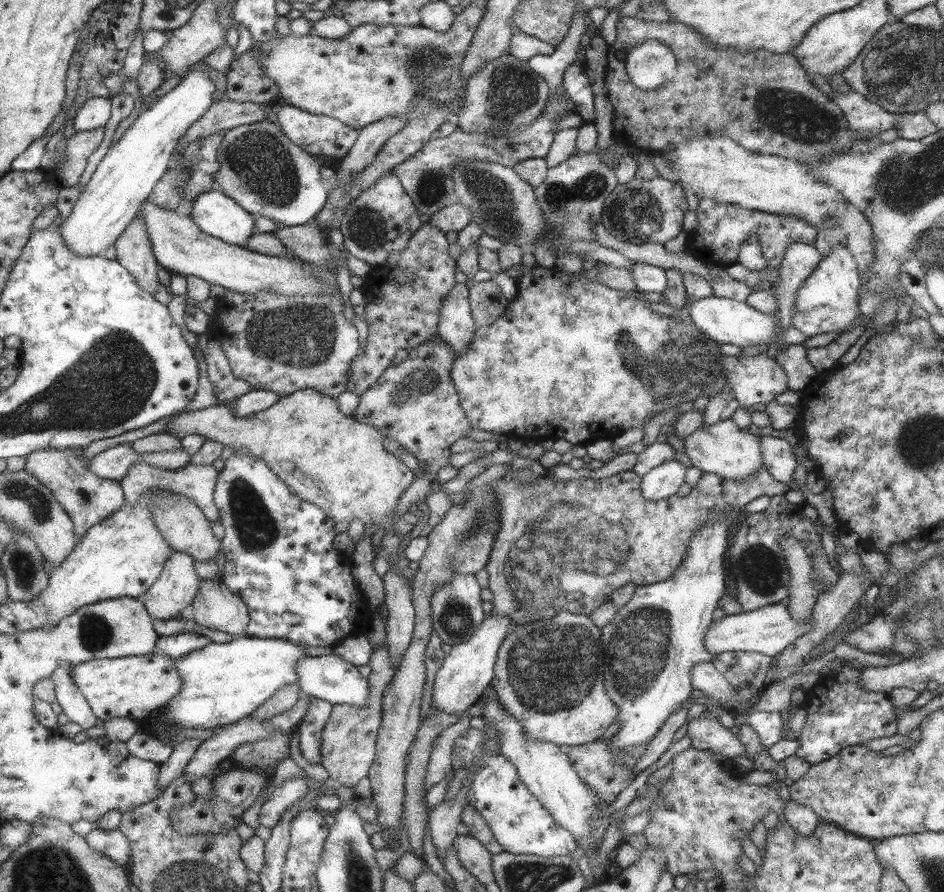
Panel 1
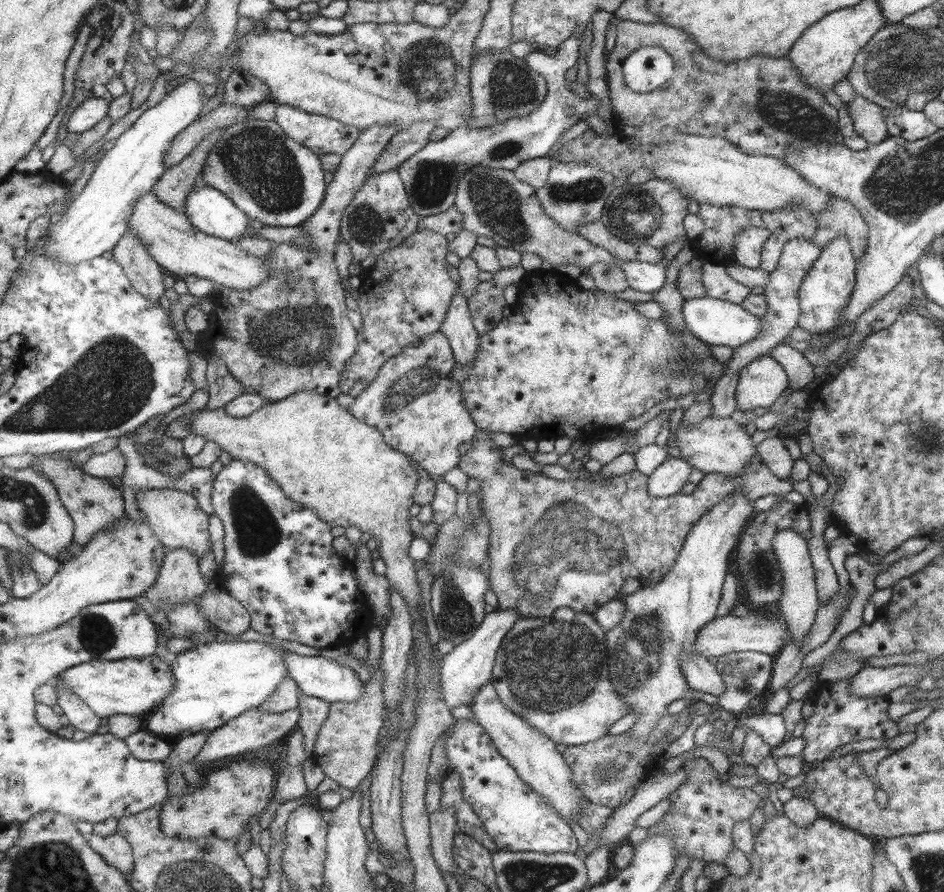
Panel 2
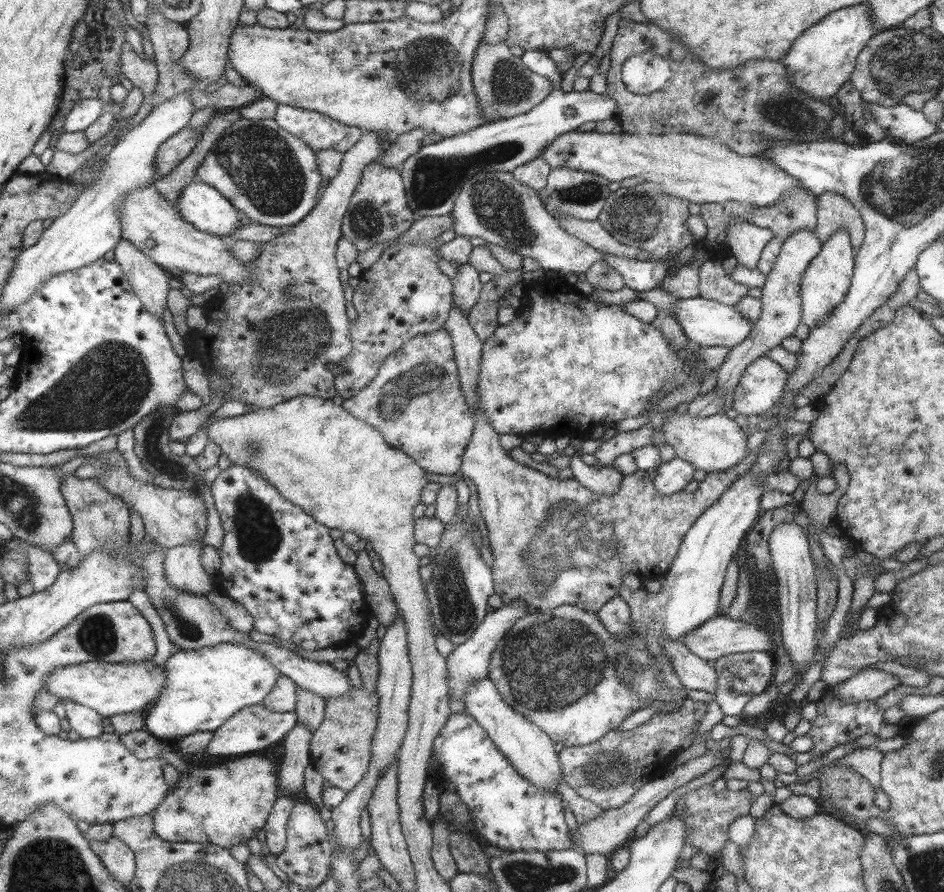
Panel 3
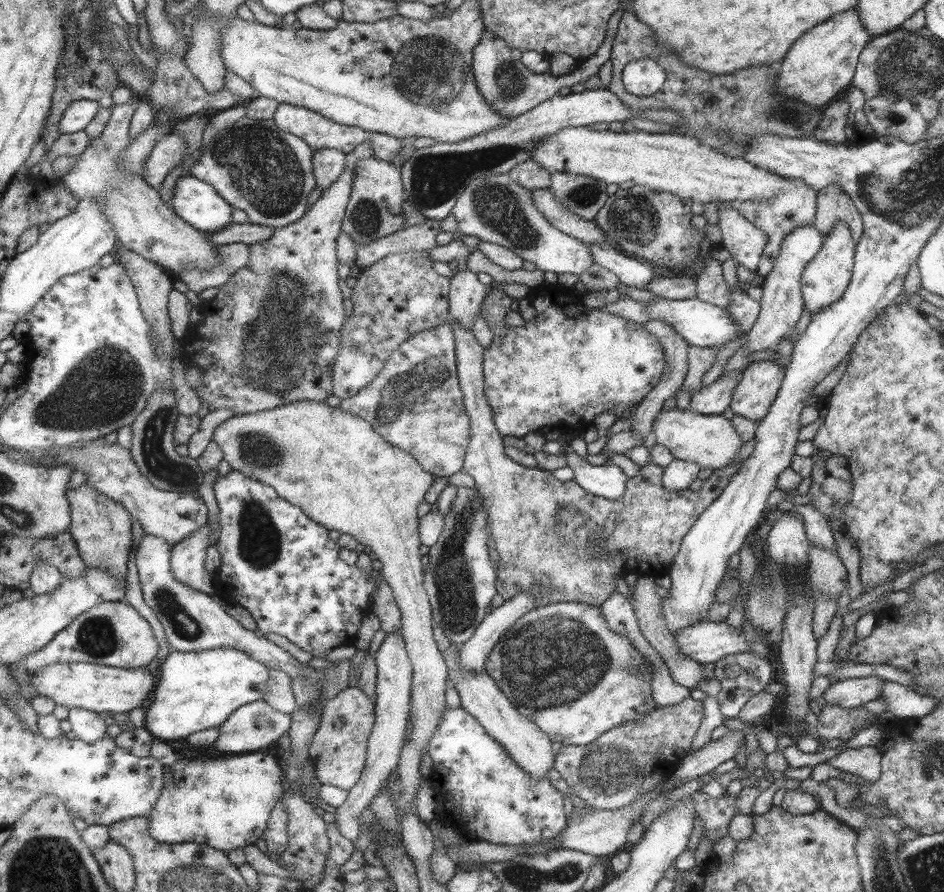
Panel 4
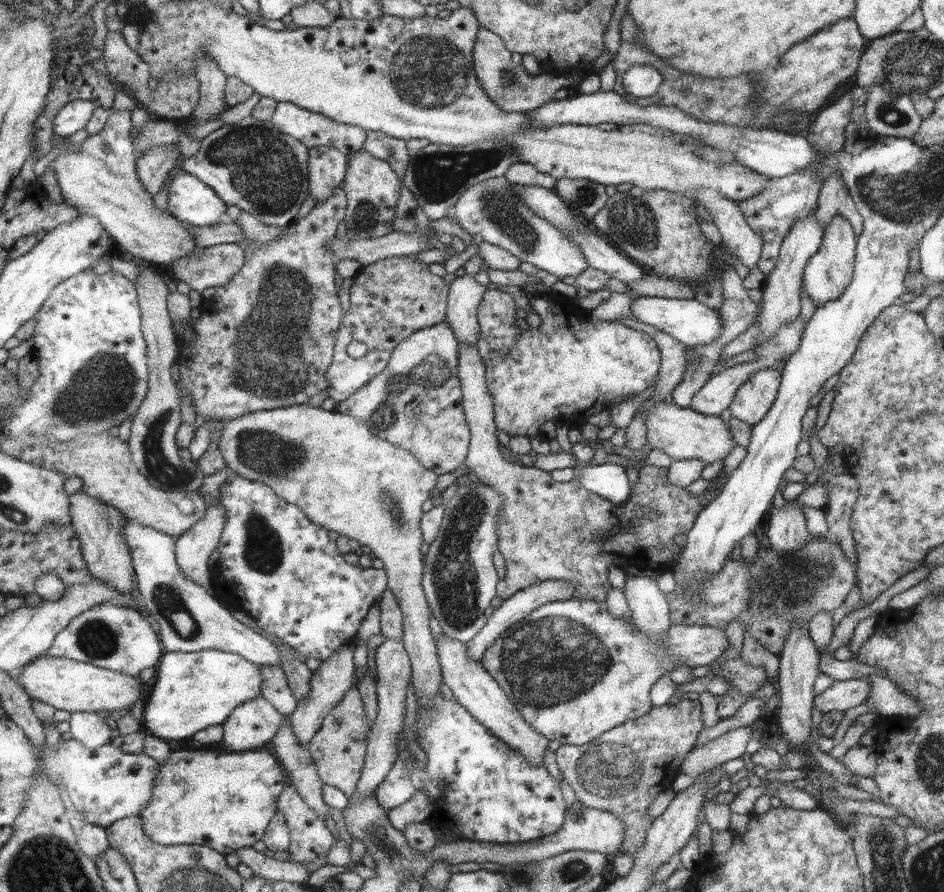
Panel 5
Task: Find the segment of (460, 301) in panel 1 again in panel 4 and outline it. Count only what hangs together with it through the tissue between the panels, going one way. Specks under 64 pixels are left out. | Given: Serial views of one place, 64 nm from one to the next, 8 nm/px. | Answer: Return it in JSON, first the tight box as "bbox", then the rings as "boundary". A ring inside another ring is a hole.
{"bbox":[449,319,744,608],"boundary":[[[449,319],[456,340],[456,373],[459,375],[463,393],[464,410],[470,418],[471,438],[464,455],[463,472],[475,481],[475,489],[481,494],[481,506],[487,514],[490,540],[499,555],[497,566],[497,594],[509,600],[517,593],[533,592],[535,608],[557,602],[582,602],[587,606],[600,607],[615,591],[615,576],[637,574],[638,577],[657,578],[669,574],[673,557],[680,551],[685,534],[695,524],[697,517],[714,499],[720,496],[744,461],[717,469],[696,491],[667,490],[661,487],[662,468],[650,463],[641,467],[638,474],[628,479],[625,491],[615,500],[593,496],[579,487],[574,480],[559,482],[551,471],[525,468],[506,457],[502,437],[496,430],[491,407],[484,396],[483,354],[484,349],[473,337],[473,333]]]}

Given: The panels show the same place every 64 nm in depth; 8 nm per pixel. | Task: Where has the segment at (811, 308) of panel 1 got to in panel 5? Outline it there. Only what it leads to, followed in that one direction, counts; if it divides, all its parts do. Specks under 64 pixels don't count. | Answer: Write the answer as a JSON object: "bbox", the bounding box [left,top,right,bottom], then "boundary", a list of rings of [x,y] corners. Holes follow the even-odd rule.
{"bbox":[802,216,855,306],"boundary":[[[833,216],[829,225],[822,228],[822,240],[817,252],[807,260],[802,272],[802,281],[807,298],[813,306],[836,300],[848,288],[853,272],[853,252],[855,250],[855,231],[852,224],[841,216]]]}

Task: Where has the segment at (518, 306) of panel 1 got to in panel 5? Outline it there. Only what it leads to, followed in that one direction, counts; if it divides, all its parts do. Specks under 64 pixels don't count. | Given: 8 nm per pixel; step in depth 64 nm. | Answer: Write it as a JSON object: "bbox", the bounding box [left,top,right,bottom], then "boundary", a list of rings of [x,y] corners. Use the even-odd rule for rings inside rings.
{"bbox":[485,291,780,437],"boundary":[[[547,291],[545,297],[531,296],[528,302],[541,320],[538,328],[519,331],[513,345],[505,355],[489,351],[485,378],[488,394],[495,408],[495,424],[509,437],[541,437],[539,426],[549,420],[560,420],[576,426],[585,418],[610,409],[620,399],[629,399],[656,384],[660,368],[660,349],[654,339],[642,331],[631,329],[619,321],[591,320],[588,312],[571,303],[571,298],[561,297],[555,291]],[[761,367],[753,371],[735,391],[728,407],[731,417],[752,426],[759,423],[772,409],[779,392],[780,376],[775,367]]]}

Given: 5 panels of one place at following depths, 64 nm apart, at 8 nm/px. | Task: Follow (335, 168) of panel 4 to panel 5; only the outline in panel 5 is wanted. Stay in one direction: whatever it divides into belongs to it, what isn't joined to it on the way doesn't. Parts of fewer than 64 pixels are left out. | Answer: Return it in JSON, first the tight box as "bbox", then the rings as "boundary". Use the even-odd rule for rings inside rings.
{"bbox":[308,146,348,205],"boundary":[[[330,146],[308,148],[309,197],[315,199],[315,205],[326,200],[335,187],[343,184],[348,170],[348,155]]]}

